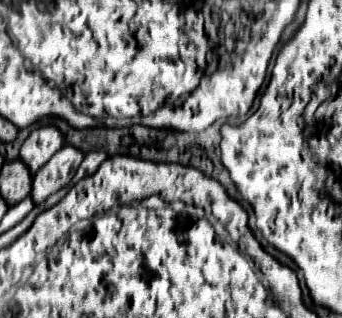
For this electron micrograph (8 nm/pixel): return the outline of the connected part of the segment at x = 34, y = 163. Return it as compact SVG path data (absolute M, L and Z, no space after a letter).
M45 124L29 134L29 138L21 146L21 160L29 166L31 174L35 174L41 166L49 162L49 158L65 144L65 134L55 124Z

